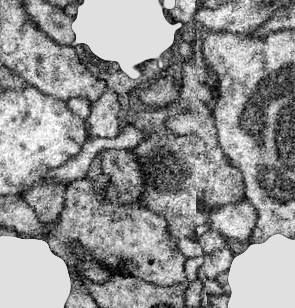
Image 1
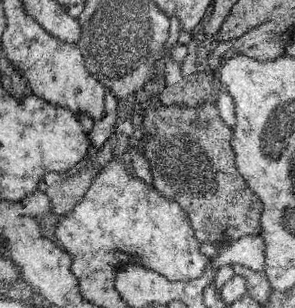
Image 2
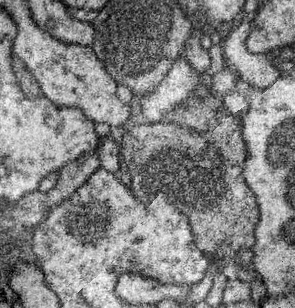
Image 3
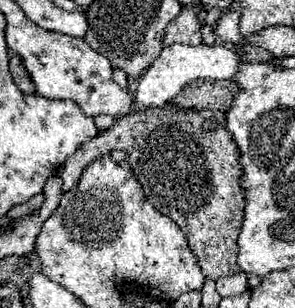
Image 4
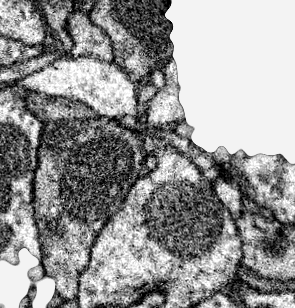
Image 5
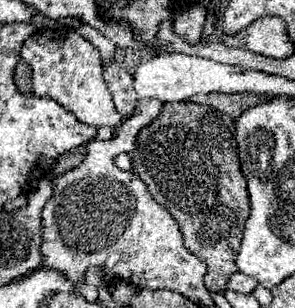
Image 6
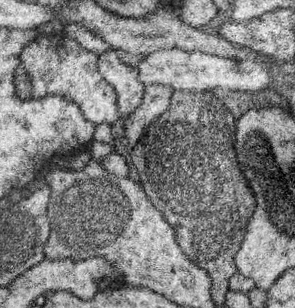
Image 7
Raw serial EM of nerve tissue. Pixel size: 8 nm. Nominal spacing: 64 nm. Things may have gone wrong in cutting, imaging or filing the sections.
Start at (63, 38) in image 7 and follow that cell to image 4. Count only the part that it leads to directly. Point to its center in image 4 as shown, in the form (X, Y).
(64, 68)

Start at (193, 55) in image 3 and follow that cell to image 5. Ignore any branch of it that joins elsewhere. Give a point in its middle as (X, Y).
(86, 40)

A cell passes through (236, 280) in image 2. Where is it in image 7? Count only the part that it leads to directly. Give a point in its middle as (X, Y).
(237, 283)

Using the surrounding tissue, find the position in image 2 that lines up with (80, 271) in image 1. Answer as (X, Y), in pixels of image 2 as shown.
(98, 259)

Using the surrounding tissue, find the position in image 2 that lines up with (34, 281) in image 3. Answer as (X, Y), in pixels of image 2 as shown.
(56, 269)

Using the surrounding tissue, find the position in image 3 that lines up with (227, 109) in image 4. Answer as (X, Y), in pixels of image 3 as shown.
(247, 117)

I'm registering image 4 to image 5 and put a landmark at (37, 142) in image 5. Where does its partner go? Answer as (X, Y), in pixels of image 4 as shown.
(237, 132)

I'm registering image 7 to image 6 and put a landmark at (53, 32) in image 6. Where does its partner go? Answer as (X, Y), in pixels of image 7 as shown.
(51, 35)

